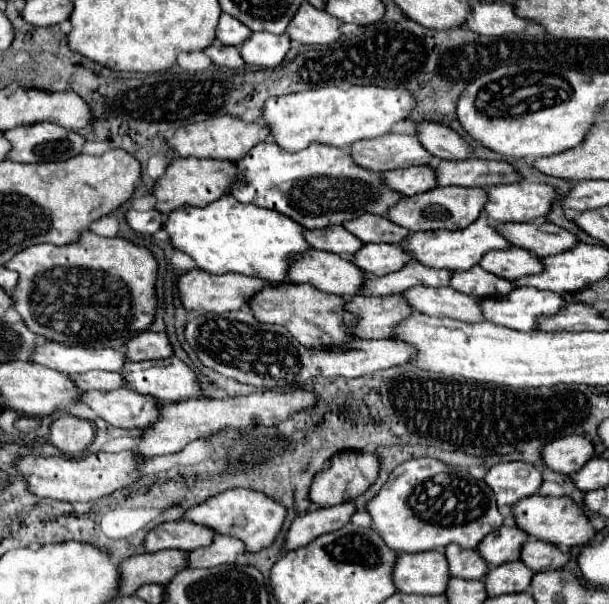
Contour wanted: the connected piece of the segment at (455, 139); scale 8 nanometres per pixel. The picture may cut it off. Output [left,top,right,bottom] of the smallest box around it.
[419,124,473,160]

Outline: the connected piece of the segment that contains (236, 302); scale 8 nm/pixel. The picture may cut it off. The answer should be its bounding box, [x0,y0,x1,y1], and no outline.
[179,270,267,314]

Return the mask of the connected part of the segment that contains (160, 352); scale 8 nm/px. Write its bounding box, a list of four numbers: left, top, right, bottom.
[125,332,173,362]

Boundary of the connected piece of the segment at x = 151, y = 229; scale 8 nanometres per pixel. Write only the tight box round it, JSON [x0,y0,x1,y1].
[127,210,165,234]

